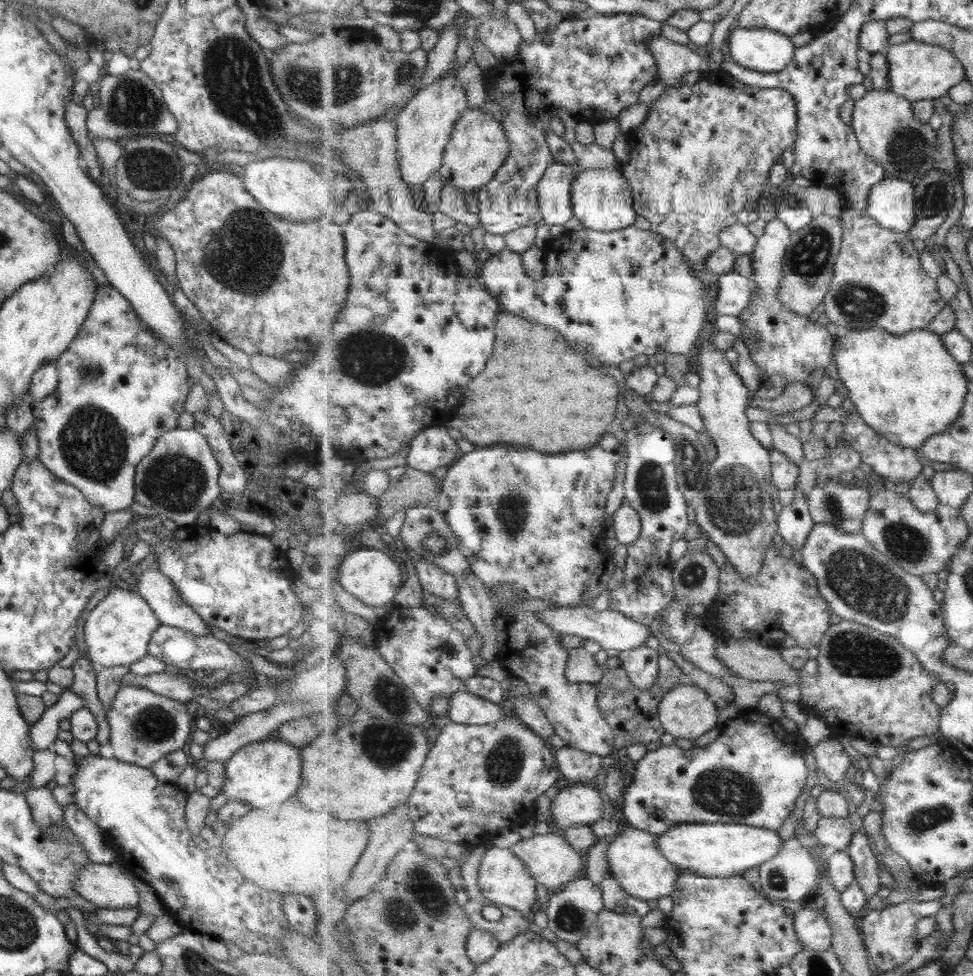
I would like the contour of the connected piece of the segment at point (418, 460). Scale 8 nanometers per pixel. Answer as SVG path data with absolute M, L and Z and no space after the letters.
M446 425L443 427L429 427L421 431L420 434L412 440L406 460L409 467L431 474L436 471L436 468L449 467L453 464L459 453L462 453L461 448L459 448L457 442L449 436L449 430Z

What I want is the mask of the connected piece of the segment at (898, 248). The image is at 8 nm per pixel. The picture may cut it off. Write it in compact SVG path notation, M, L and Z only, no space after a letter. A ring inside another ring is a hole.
M845 209L839 219L844 225L844 240L836 260L832 287L824 300L827 318L843 329L877 327L901 336L909 331L927 329L949 302L941 298L937 278L927 276L927 272L921 268L920 252L915 249L912 240L904 232L883 228L865 212Z

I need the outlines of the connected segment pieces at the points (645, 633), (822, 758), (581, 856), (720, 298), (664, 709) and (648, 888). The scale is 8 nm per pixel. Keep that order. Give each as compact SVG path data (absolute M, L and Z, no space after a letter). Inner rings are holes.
M590 605L557 607L556 609L537 611L535 613L540 616L541 621L545 621L545 625L553 626L556 632L594 640L601 644L605 650L617 650L619 652L640 647L652 635L651 632L654 628L654 626L640 624L639 621L632 620L631 617L625 616L624 612L611 608L597 611L591 608Z
M829 736L813 747L813 755L815 756L817 766L821 772L830 781L839 784L843 789L849 792L855 806L863 802L865 794L861 783L857 784L853 781L847 781L847 770L851 766L852 760L849 759L845 748L832 736Z
M549 833L534 834L531 838L521 839L510 850L525 861L525 865L529 866L529 871L536 878L536 882L547 889L550 897L561 892L573 880L579 880L585 873L585 852L573 848L565 836Z
M729 272L718 278L716 299L710 309L713 315L739 316L751 303L755 281L741 273Z
M692 683L673 686L665 693L659 710L666 732L690 741L720 726L717 718L723 711L715 706L714 697Z
M631 826L621 834L616 833L609 839L606 857L609 862L608 873L617 878L621 886L625 887L625 891L635 898L657 901L662 896L671 897L676 892L681 870L661 853L657 836L652 833Z

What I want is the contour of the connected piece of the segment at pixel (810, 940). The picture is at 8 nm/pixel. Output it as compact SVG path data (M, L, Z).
M802 908L795 916L796 933L805 950L832 950L833 929L826 917L811 908Z

